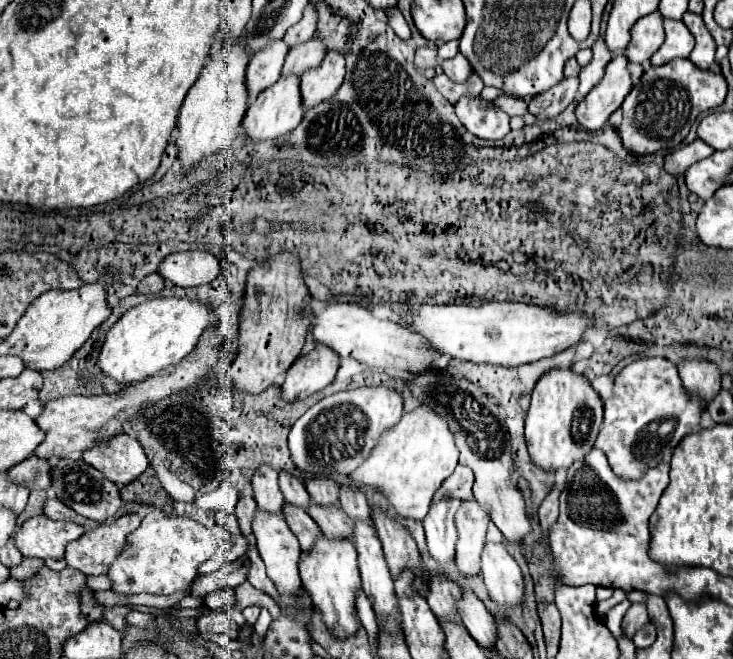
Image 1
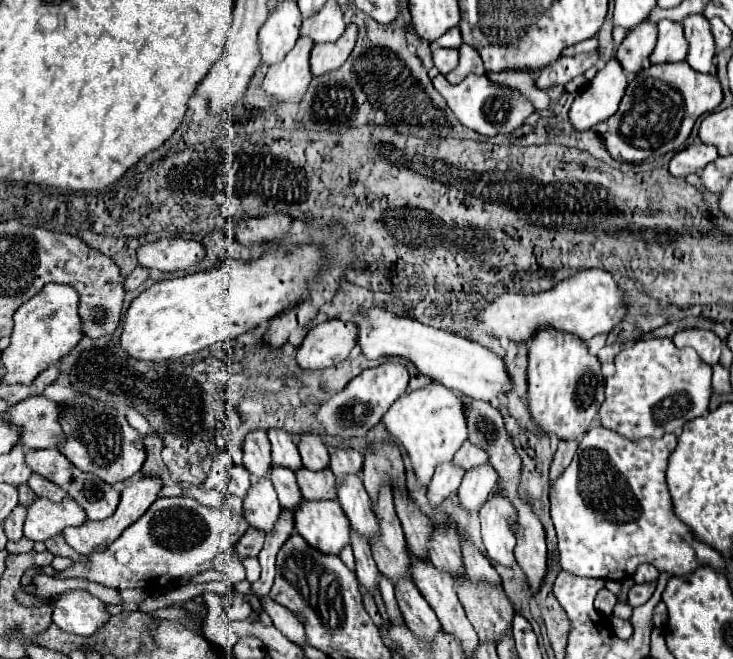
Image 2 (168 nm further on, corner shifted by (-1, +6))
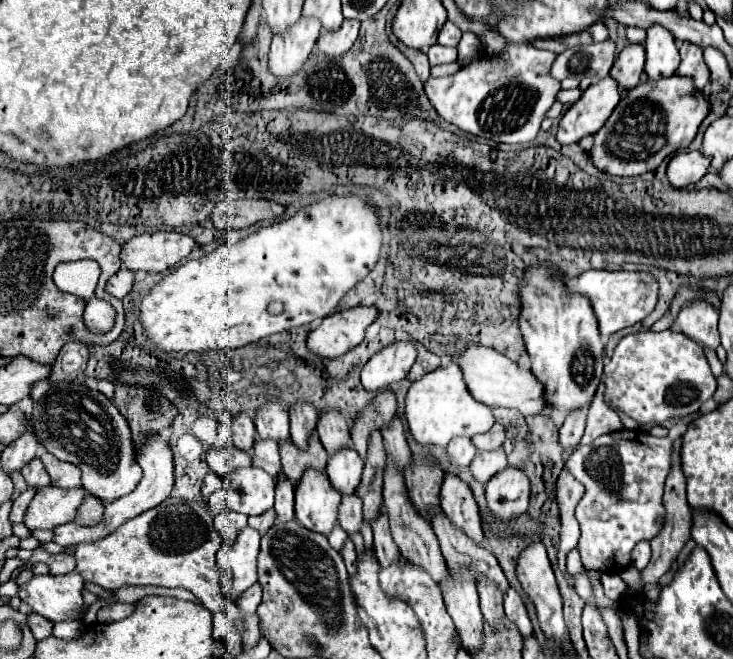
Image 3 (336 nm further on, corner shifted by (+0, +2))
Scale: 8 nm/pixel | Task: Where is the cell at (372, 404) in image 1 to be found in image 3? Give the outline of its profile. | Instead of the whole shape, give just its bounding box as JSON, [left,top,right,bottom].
[362,342,418,390]

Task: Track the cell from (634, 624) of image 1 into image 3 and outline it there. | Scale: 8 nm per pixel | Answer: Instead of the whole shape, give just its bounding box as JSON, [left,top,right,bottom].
[642,438,692,582]

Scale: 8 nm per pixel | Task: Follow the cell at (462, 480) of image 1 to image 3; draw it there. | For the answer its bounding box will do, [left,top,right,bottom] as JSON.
[472,422,506,450]

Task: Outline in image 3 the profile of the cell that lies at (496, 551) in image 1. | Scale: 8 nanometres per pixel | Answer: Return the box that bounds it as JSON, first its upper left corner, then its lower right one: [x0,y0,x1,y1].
[486,468,530,520]

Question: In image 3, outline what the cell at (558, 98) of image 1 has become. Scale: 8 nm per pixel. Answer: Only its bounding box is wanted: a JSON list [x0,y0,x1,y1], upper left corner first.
[552,40,616,82]

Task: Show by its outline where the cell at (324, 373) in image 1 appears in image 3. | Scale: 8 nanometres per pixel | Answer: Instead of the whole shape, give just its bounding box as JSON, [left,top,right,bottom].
[308,306,378,358]

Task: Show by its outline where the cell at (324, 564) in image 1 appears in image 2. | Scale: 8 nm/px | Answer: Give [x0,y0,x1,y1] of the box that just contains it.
[295,502,351,554]

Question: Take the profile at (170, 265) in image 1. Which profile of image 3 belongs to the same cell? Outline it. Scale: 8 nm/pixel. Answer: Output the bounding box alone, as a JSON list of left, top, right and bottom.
[120,232,194,272]

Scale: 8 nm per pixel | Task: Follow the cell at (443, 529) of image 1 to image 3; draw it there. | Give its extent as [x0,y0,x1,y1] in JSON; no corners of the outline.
[448,436,476,466]

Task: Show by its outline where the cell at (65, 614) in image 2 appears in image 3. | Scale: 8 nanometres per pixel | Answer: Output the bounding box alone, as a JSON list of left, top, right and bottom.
[18,570,84,622]

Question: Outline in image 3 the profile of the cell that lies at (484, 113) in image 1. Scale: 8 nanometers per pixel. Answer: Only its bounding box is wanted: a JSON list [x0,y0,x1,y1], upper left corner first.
[424,42,560,144]

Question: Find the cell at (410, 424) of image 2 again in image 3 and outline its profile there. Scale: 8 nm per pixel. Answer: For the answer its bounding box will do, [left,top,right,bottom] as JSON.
[406,362,494,448]

